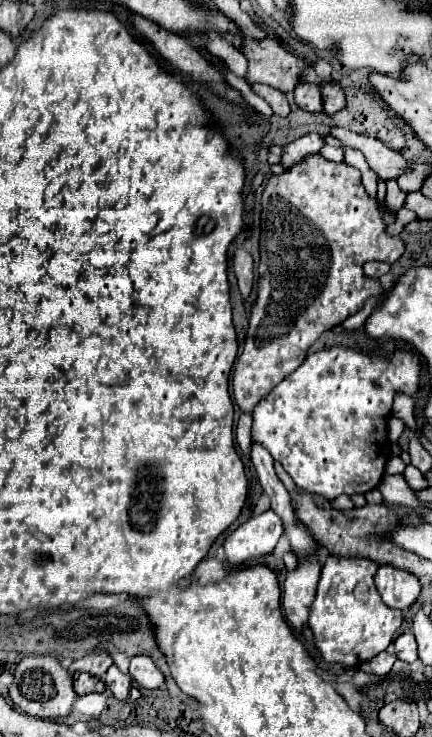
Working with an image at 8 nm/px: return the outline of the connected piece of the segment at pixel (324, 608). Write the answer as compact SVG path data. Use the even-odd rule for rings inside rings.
M329 556L325 560L309 612L309 628L325 662L353 670L387 650L393 642L393 634L399 630L403 614L401 610L385 606L381 596L377 596L373 582L377 568L379 566L373 564L373 560L363 560L361 556Z

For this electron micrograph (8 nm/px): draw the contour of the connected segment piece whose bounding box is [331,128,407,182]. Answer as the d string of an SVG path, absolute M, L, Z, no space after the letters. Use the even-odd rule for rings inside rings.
M331 128L331 136L333 138L339 138L341 142L361 150L365 154L365 160L369 162L371 170L379 176L379 180L387 182L387 180L393 180L395 176L399 176L407 162L405 158L399 154L399 152L393 152L389 150L387 146L383 146L383 142L375 140L375 138L369 138L369 136L361 136L361 134L355 134L351 130L345 130L345 128Z

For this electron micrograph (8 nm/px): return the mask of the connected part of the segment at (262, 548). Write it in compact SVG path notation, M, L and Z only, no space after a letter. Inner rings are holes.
M267 510L259 516L249 518L245 524L241 524L235 532L231 532L225 538L225 556L231 564L265 556L275 548L281 534L281 518L273 510Z

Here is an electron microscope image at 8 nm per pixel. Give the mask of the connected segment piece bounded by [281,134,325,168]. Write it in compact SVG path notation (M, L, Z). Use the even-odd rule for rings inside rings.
M307 134L307 136L303 136L303 138L299 138L299 140L291 142L291 144L287 144L281 164L283 164L285 168L291 168L291 164L301 162L305 156L309 156L309 154L313 154L313 152L319 152L321 146L325 144L323 138L325 138L325 136L321 136L321 134Z

